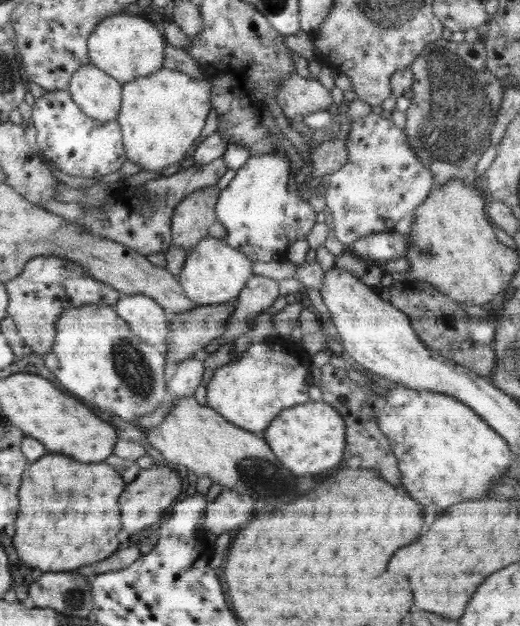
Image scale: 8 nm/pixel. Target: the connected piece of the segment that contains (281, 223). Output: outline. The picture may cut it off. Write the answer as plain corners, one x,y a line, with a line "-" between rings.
282,153
251,156
246,164
236,171
236,175
218,197
215,215
226,228
224,241
228,246
245,254
253,263
285,260
286,250
290,244
305,239
317,223
316,214
306,200
306,195
290,192
288,189
289,163

